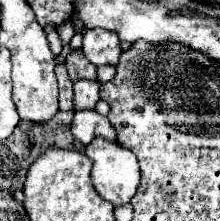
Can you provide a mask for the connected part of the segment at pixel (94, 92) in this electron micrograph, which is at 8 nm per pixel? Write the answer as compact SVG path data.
M78 79L74 81L74 109L94 109L100 95L100 85L96 81L86 81L86 79Z

